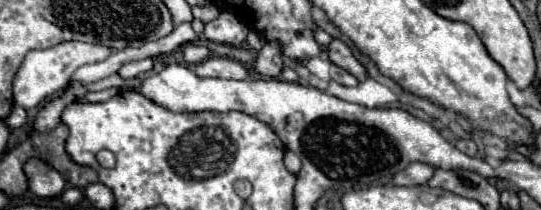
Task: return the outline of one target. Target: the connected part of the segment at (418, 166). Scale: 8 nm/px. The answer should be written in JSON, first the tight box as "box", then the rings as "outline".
{"box":[392,162,434,186],"outline":[[[412,162],[408,164],[408,168],[404,168],[392,178],[392,184],[394,186],[420,186],[420,184],[426,184],[426,180],[430,180],[432,174],[434,174],[432,166],[422,164],[422,162]]]}

